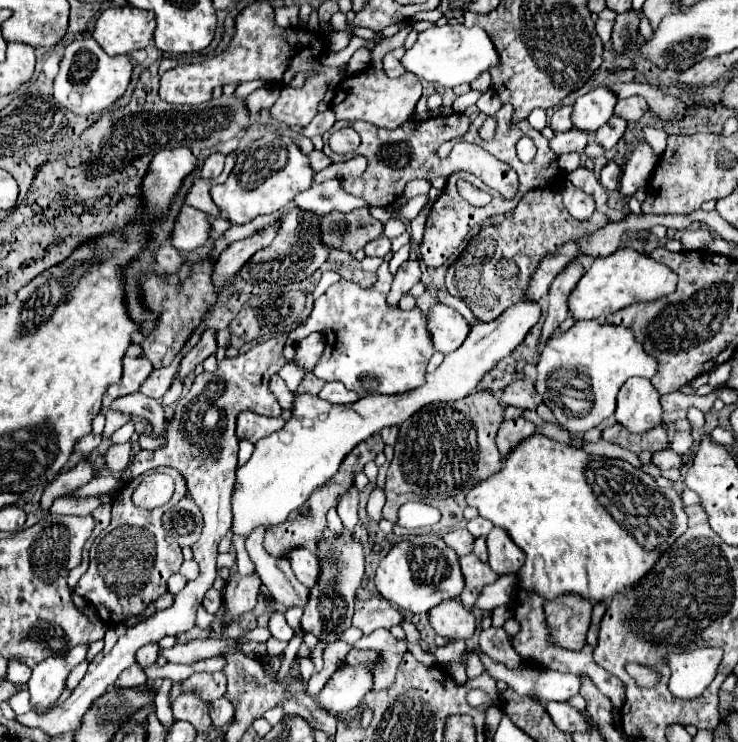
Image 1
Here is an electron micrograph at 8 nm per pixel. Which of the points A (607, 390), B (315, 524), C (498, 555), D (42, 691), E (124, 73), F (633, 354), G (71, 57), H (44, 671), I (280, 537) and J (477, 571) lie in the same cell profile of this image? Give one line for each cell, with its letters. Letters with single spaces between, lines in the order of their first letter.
A F
B I
C
D H
E G
J

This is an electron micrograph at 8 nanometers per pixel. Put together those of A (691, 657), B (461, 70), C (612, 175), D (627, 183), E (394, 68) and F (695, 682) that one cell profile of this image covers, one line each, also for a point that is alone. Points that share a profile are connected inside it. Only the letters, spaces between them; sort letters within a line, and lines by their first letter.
A F
B
C
D
E

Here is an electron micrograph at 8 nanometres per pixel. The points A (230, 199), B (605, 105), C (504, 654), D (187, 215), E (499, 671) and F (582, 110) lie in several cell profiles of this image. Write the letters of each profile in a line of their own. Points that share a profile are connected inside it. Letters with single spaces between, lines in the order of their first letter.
A
B F
C
D
E

